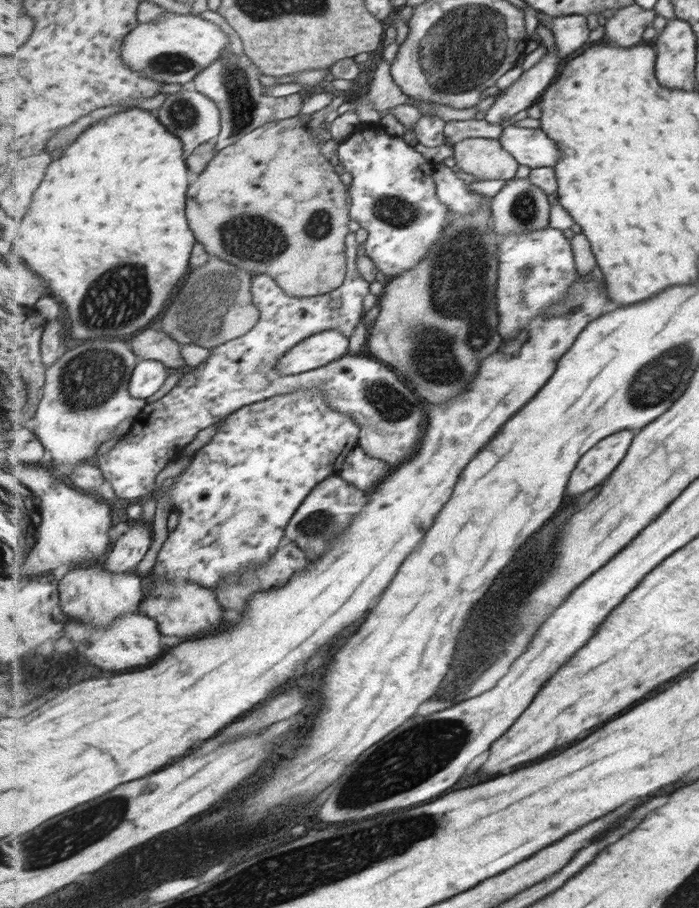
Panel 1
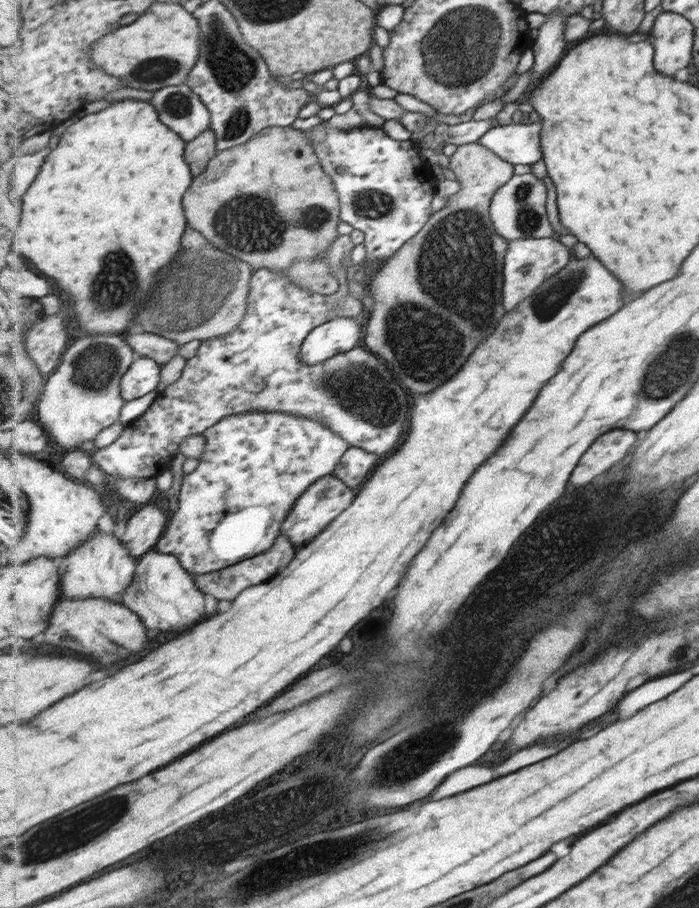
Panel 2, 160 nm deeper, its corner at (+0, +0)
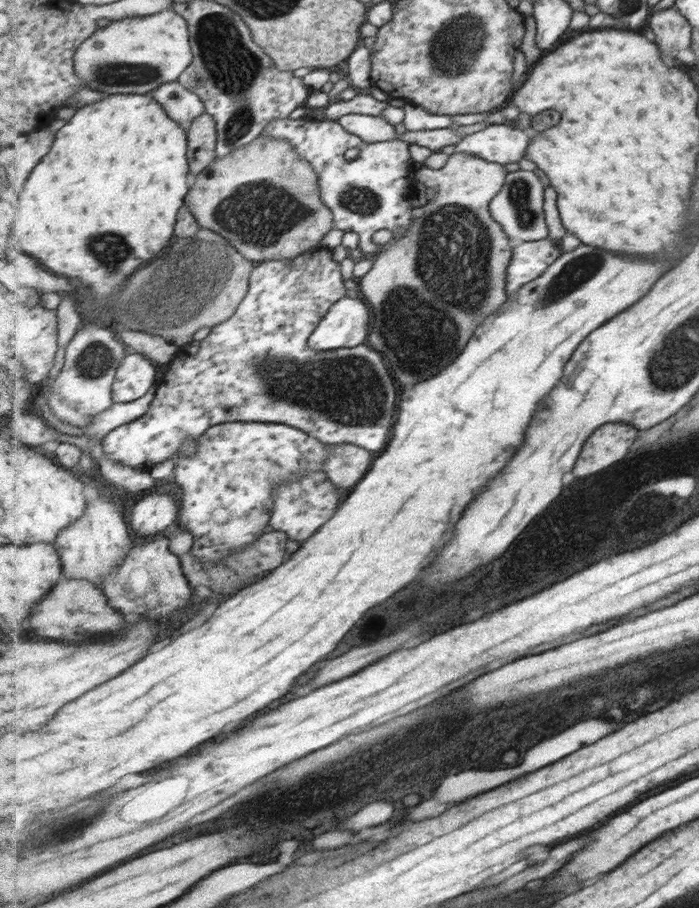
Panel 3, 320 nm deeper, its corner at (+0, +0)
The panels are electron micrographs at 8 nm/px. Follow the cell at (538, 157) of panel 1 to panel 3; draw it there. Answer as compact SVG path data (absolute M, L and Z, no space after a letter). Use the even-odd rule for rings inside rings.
M532 122L527 129L511 127L501 124L489 125L484 129L465 136L465 138L455 146L455 152L466 152L495 161L499 164L507 162L519 162L525 158L527 147L535 133L543 128L549 128L553 124L537 124Z

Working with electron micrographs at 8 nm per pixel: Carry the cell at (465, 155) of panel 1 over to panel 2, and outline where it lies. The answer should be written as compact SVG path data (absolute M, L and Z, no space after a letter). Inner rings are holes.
M478 142L458 146L450 156L448 168L460 183L460 190L449 199L444 209L433 213L423 232L405 243L384 262L372 279L368 279L366 287L370 296L367 305L372 306L372 311L366 319L364 346L367 344L373 353L391 366L401 383L412 392L427 394L441 382L455 376L455 372L459 372L467 362L467 356L471 356L481 344L479 340L491 336L499 322L507 318L508 310L503 300L503 269L510 241L496 231L490 206L498 190L512 180L515 174L513 165Z

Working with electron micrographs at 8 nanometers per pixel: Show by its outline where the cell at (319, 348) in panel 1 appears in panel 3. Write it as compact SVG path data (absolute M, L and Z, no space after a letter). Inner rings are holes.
M363 296L356 298L343 297L330 308L323 320L310 336L310 347L316 351L330 351L340 348L353 348L362 345L369 336L371 326L371 310L363 302Z

